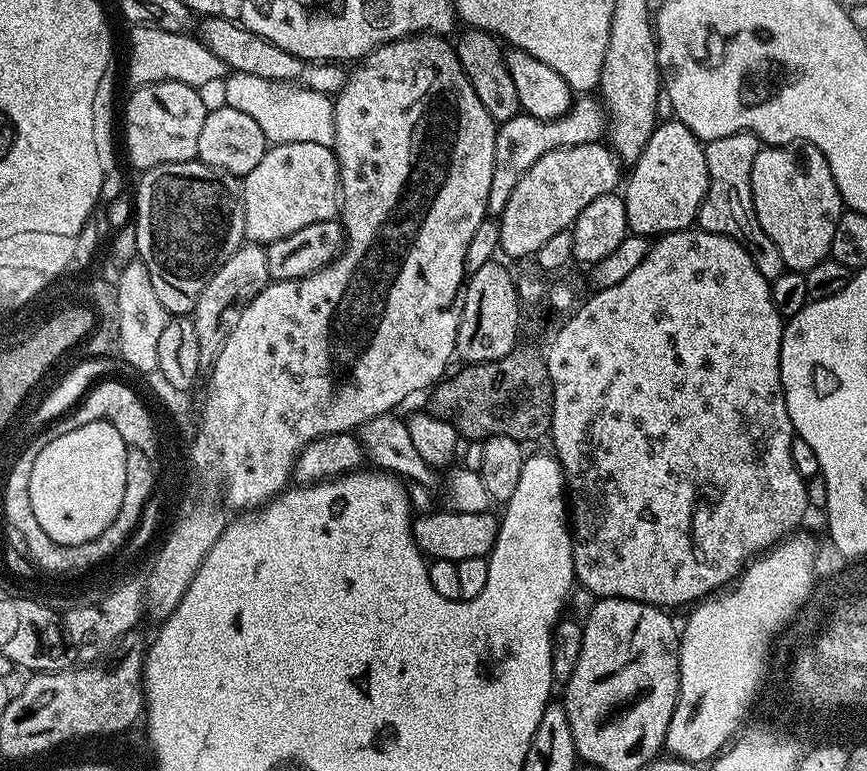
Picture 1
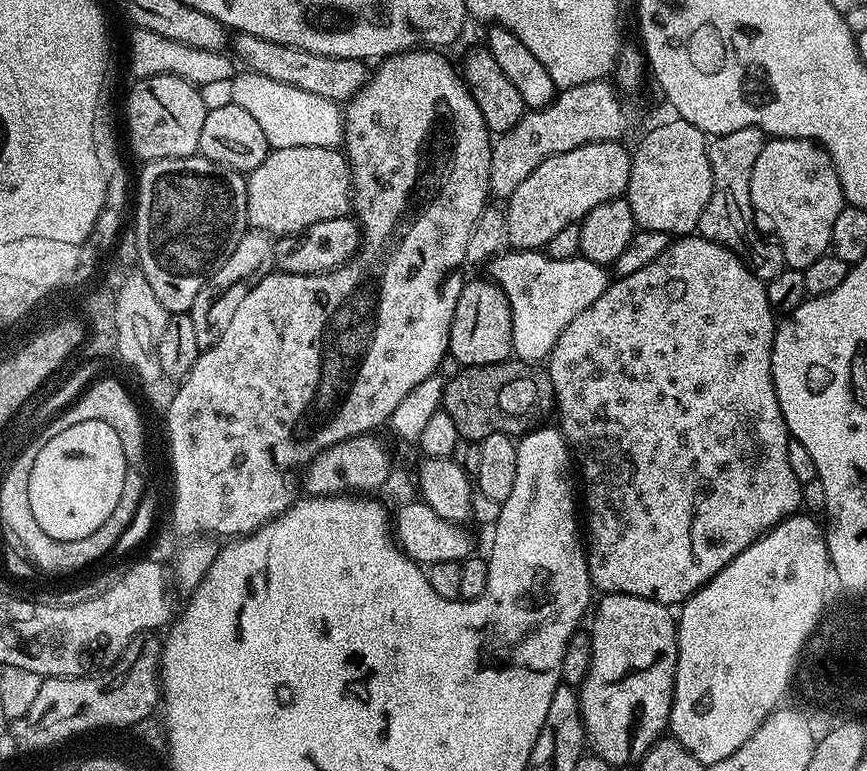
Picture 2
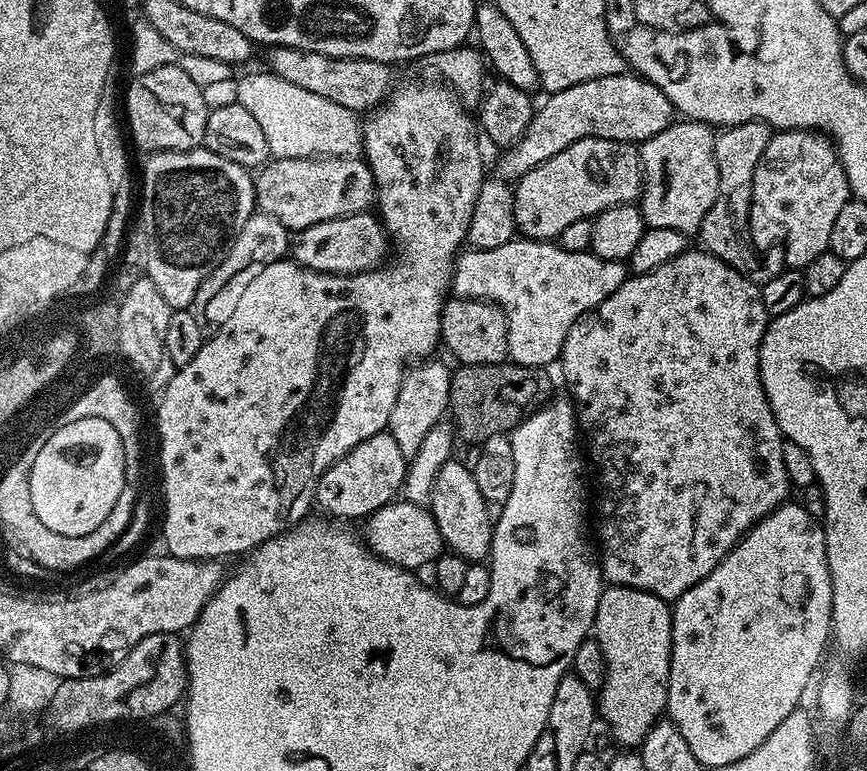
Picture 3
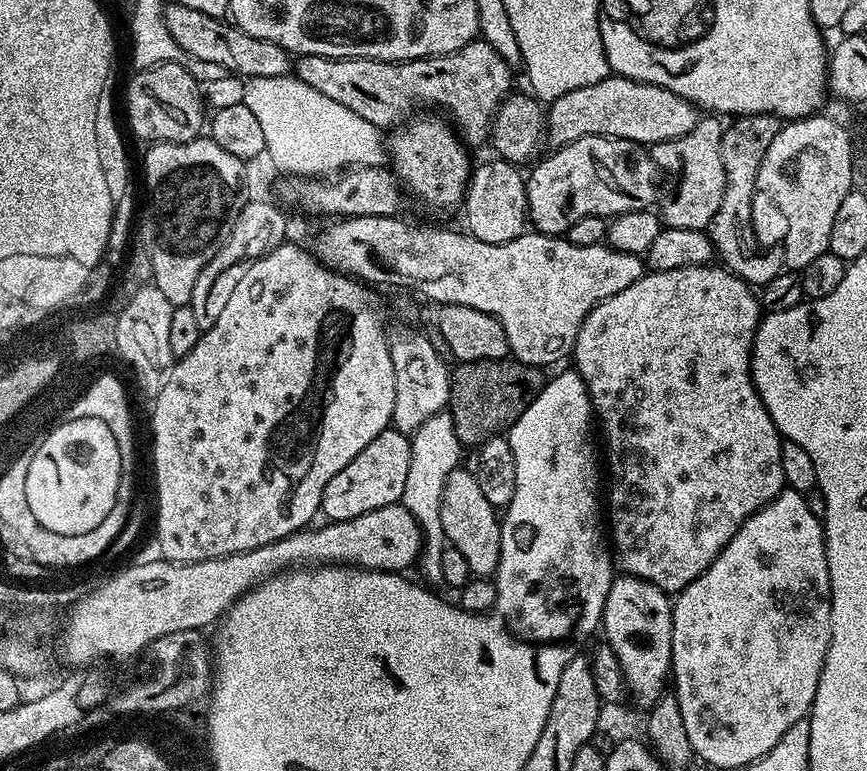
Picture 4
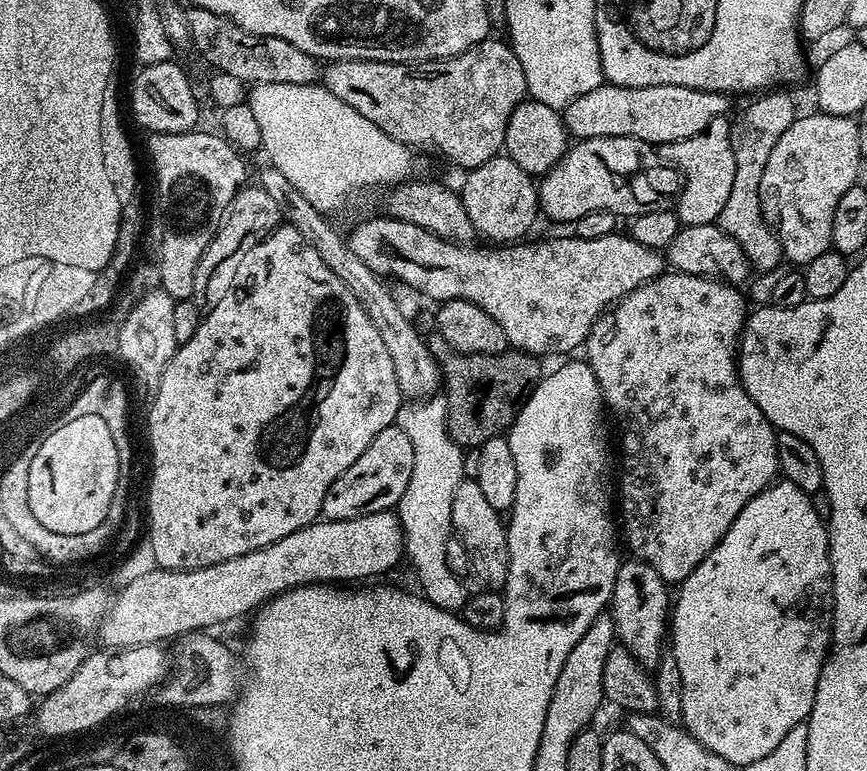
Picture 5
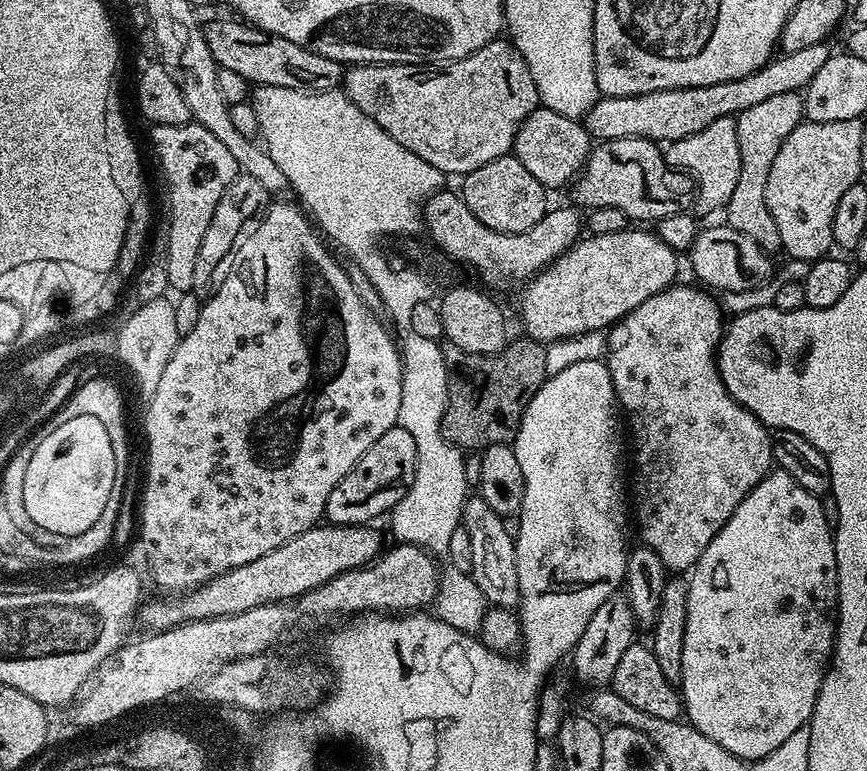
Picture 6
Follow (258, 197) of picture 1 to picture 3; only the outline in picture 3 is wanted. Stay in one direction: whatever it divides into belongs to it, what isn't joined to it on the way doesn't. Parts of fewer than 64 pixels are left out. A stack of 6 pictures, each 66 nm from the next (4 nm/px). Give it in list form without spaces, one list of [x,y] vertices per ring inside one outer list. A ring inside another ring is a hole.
[[[355,155],[276,158],[259,169],[255,181],[257,209],[276,218],[292,234],[318,222],[368,212],[376,199],[372,172]]]

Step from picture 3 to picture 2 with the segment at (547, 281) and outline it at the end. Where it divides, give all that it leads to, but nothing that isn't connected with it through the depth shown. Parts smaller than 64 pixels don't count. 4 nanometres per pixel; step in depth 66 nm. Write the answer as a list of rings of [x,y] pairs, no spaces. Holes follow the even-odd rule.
[[[504,250],[490,261],[490,280],[504,292],[512,308],[512,351],[515,359],[544,362],[562,330],[608,289],[605,265],[576,255],[573,260],[550,258],[544,250]]]

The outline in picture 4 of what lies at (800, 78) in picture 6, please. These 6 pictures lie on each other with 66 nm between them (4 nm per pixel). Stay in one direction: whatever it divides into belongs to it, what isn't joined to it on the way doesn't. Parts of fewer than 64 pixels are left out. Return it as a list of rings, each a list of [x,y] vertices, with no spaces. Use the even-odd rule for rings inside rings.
[[[609,74],[602,82],[594,82],[594,86],[570,90],[570,94],[551,101],[546,108],[546,136],[556,146],[587,136],[612,136],[651,146],[690,134],[701,118],[695,104],[662,86]]]

